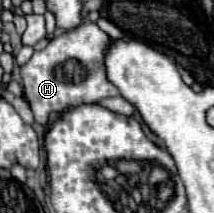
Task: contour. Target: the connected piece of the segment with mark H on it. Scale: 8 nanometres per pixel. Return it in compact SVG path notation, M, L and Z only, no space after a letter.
M85 22L71 32L63 32L47 44L45 50L35 52L31 60L19 66L21 82L25 88L25 100L29 102L35 122L45 126L49 114L63 112L69 106L93 104L101 98L119 96L119 90L107 80L105 74L105 50L111 46L113 38L103 32L95 22Z

